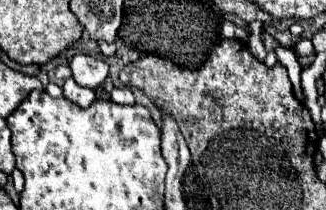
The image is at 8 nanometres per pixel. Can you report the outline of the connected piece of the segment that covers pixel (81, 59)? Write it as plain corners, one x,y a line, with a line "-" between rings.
75,54
69,66
71,66
73,78
77,80
77,84
91,88
91,90
103,84
103,80
109,76
109,64
89,54

